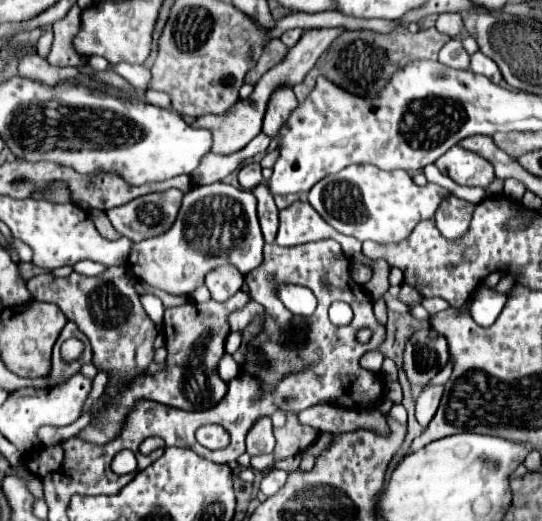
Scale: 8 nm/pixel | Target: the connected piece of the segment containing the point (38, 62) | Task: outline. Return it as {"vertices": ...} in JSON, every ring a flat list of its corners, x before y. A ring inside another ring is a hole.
{"vertices":[[26,55,20,65,18,65,18,73,22,77,28,77,28,79,36,79,36,81,42,81,42,83,50,83,50,85,56,85,56,83,66,83,66,81,74,81,76,79,76,69,72,67,52,67,46,63,44,57,40,55]]}

